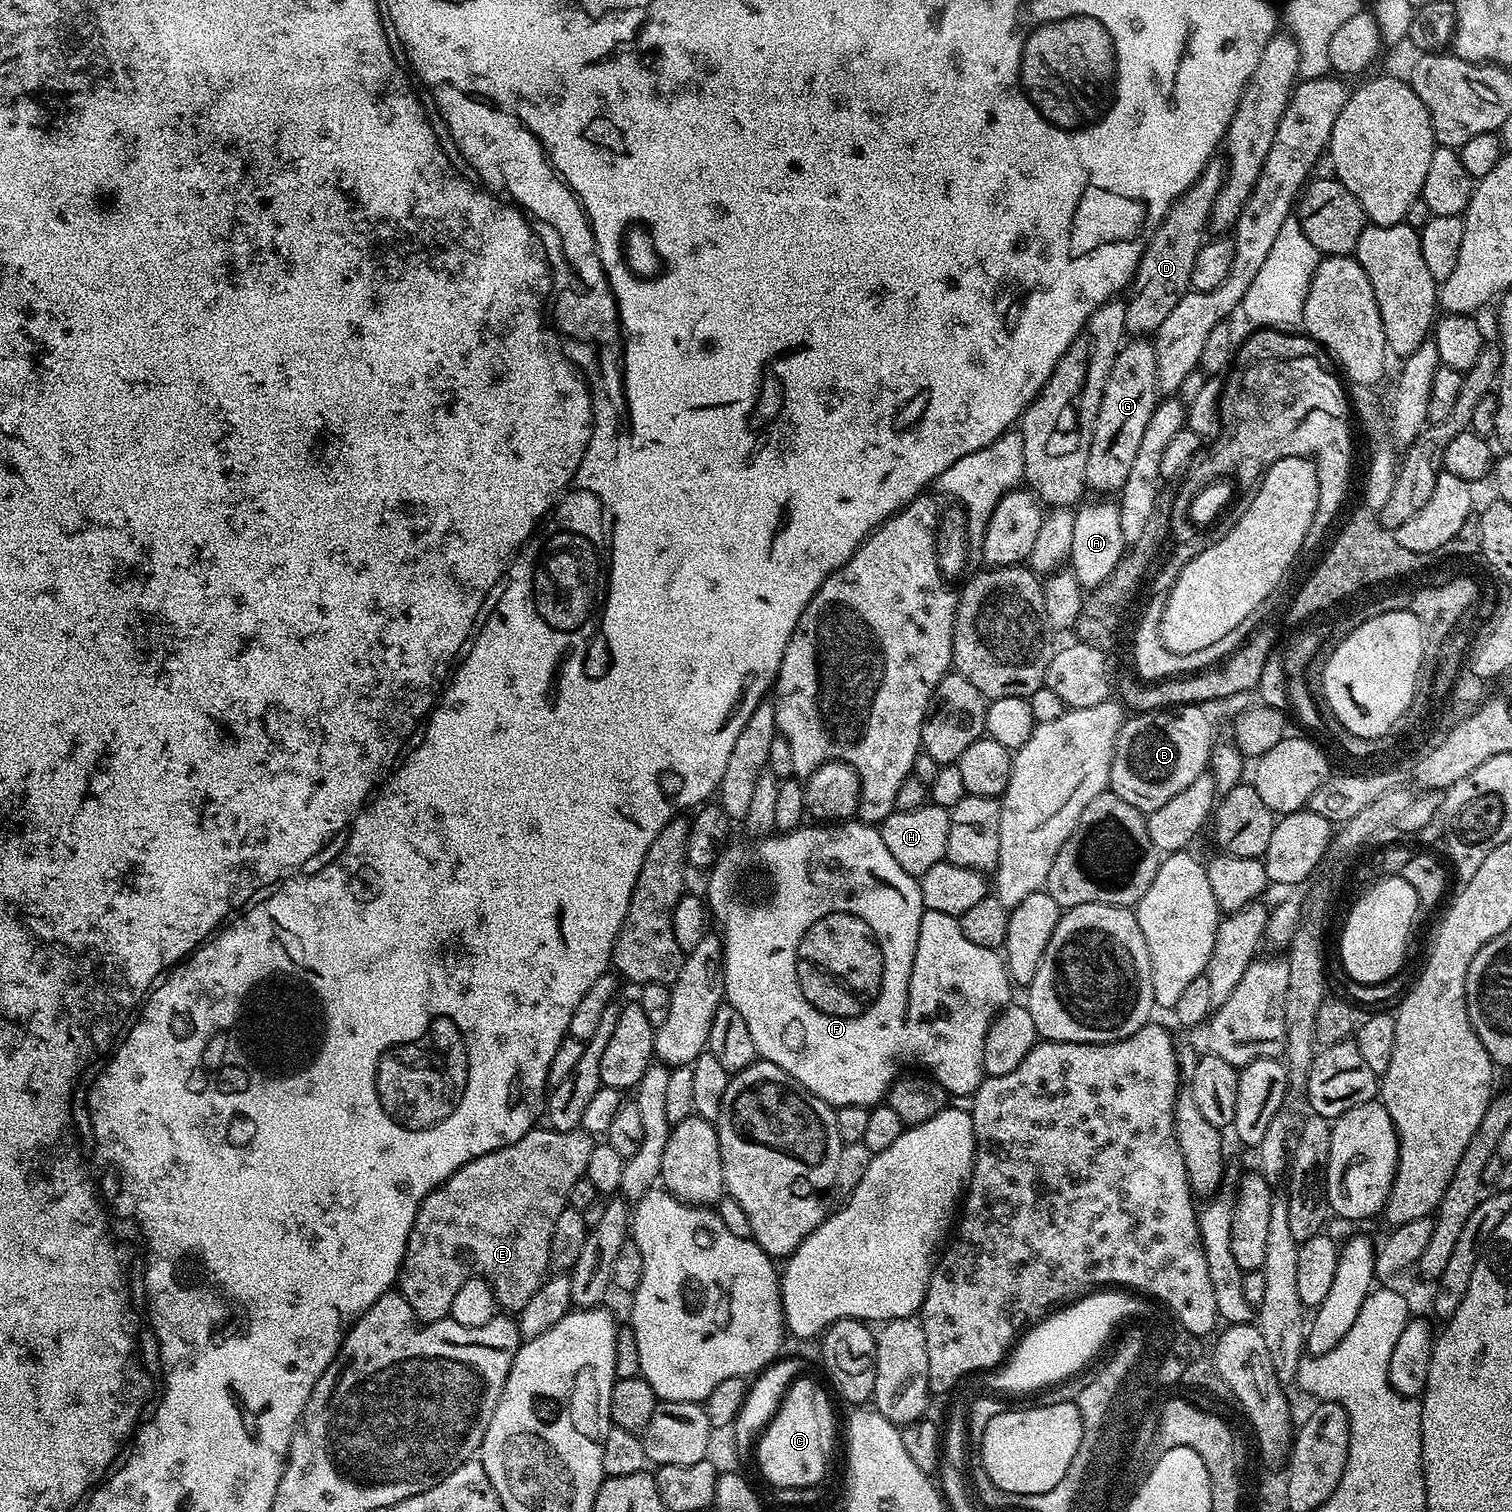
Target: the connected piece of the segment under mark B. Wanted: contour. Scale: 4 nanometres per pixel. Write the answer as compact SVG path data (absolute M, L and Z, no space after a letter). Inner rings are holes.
M1199 704L1132 714L1125 719L1116 739L1110 791L1145 814L1166 806L1174 794L1186 790L1194 778L1205 775L1212 762L1212 720Z

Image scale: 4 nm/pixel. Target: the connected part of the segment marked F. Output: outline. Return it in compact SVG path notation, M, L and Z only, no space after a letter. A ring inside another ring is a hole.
M799 826L790 832L772 834L767 838L757 839L755 841L756 845L754 845L753 848L744 848L741 852L736 848L730 849L729 852L721 851L716 857L715 864L712 865L710 871L707 873L707 876L709 876L706 904L709 909L714 910L714 924L715 927L717 924L717 926L721 928L719 931L722 933L722 943L724 945L724 995L730 1007L734 1010L738 1010L738 1014L742 1014L742 1018L746 1021L746 1026L750 1030L750 1038L754 1038L757 1057L761 1060L774 1062L774 1066L786 1070L786 1074L790 1074L792 1081L803 1088L804 1091L814 1094L818 1098L822 1098L827 1104L831 1104L832 1107L837 1110L842 1108L871 1109L873 1106L879 1105L881 1101L885 1099L886 1093L892 1084L895 1083L901 1075L902 1070L900 1070L900 1064L920 1063L922 1067L929 1068L927 1071L930 1073L930 1076L940 1083L953 1097L971 1097L973 1093L975 1093L976 1087L984 1081L986 1075L984 1071L984 1043L986 1042L988 1027L991 1026L992 1021L1000 1015L1003 1009L1009 1007L1010 1000L1008 1000L1008 995L1014 991L1013 985L1009 981L1008 970L1001 953L990 948L974 946L974 942L970 942L970 938L966 938L966 934L962 934L960 921L957 917L926 911L924 903L922 902L919 883L914 882L914 877L910 874L906 874L902 870L902 866L898 866L894 862L894 854L888 853L886 850L886 842L882 842L879 837L872 836L872 838L868 840L856 840L856 836L852 832L803 832L803 830L804 828ZM768 868L772 868L772 892L766 893L765 896L752 896L752 880L748 875L756 876L757 882L764 884L768 880Z

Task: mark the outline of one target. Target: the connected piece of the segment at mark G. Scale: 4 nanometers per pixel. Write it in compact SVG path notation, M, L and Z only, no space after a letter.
M1136 338L1125 343L1108 375L1092 431L1090 454L1086 458L1084 482L1089 489L1119 490L1124 487L1130 474L1130 465L1134 463L1134 454L1138 454L1138 445L1146 431L1146 422L1150 422L1150 414L1157 406L1156 349L1146 341Z

